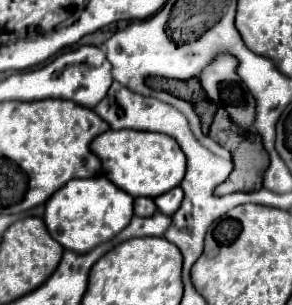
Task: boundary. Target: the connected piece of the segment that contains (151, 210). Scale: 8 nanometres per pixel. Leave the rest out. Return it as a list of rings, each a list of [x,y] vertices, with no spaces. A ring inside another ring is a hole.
[[[136,197],[134,199],[134,215],[150,217],[156,213],[156,203],[150,197]]]

